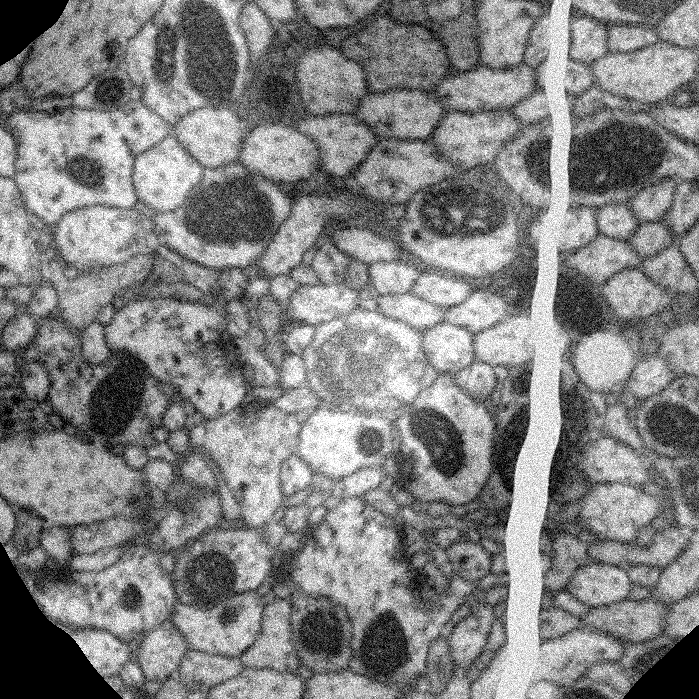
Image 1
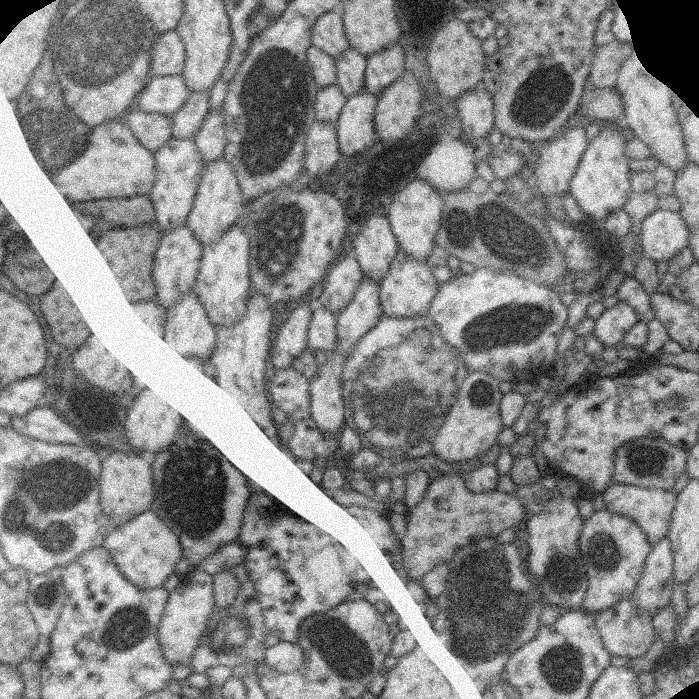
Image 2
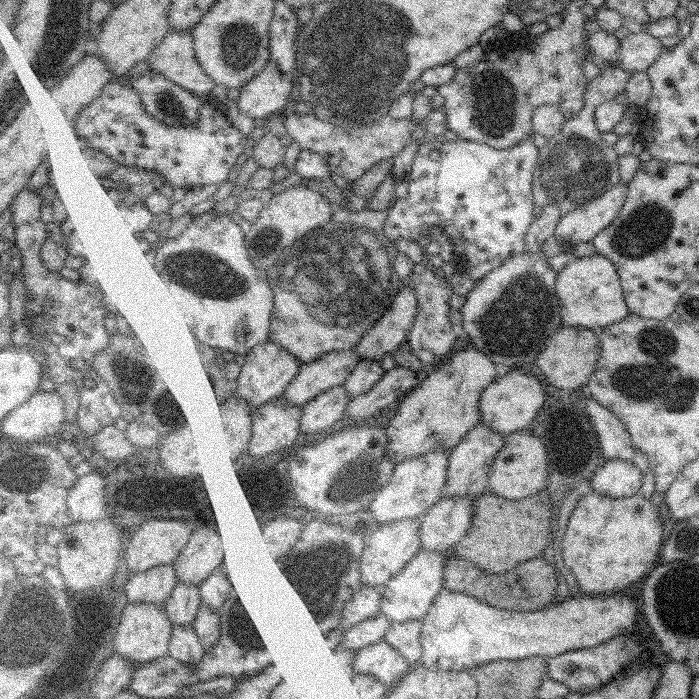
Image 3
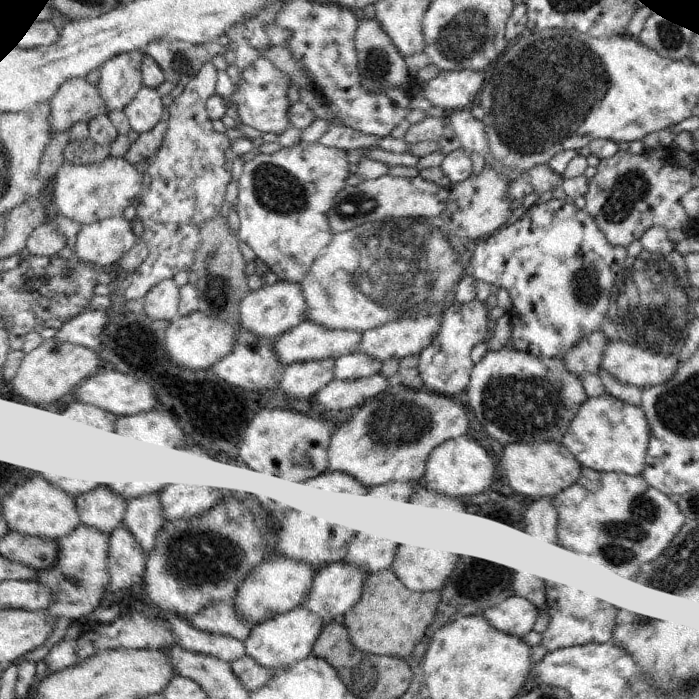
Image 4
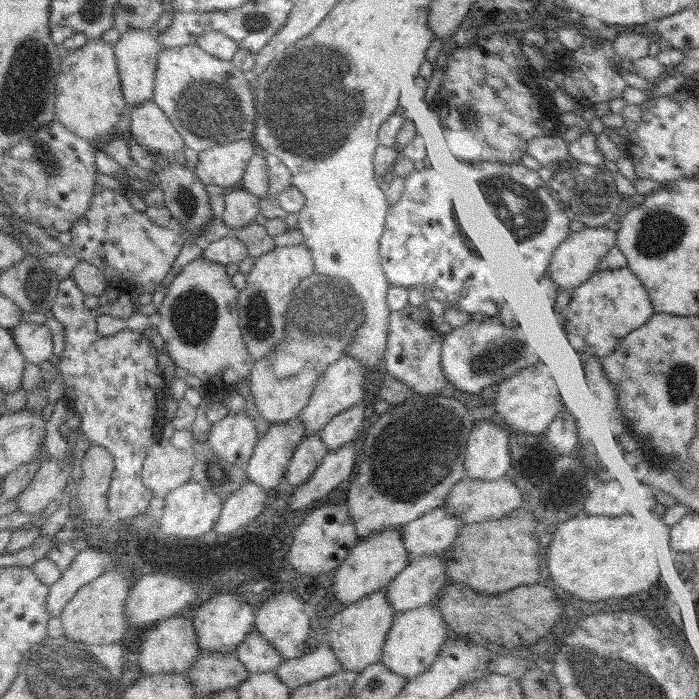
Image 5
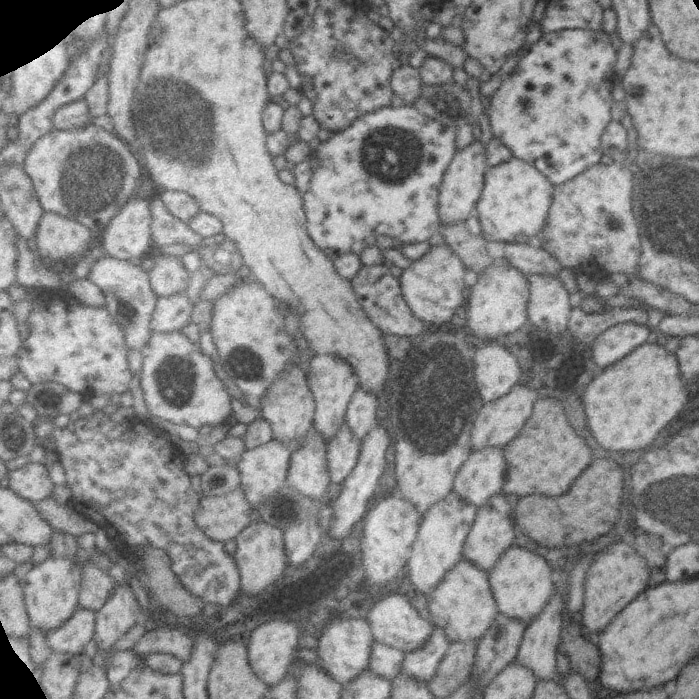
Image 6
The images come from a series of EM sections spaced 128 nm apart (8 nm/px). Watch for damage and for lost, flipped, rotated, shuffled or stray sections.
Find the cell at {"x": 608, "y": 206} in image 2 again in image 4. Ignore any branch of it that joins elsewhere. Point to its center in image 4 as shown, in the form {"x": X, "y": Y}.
{"x": 90, "y": 196}

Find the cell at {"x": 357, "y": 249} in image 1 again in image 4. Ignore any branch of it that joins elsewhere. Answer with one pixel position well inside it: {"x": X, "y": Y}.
{"x": 344, "y": 396}

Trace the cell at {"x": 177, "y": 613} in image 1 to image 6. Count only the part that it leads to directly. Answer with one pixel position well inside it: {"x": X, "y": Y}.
{"x": 87, "y": 173}

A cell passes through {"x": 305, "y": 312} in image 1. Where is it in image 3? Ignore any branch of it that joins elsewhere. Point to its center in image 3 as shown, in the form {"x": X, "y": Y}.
{"x": 386, "y": 336}

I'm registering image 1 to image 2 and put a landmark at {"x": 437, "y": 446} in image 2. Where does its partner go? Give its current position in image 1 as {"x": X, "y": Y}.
{"x": 321, "y": 417}

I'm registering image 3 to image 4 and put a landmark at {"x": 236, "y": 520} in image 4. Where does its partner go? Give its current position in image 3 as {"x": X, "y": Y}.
{"x": 318, "y": 542}

